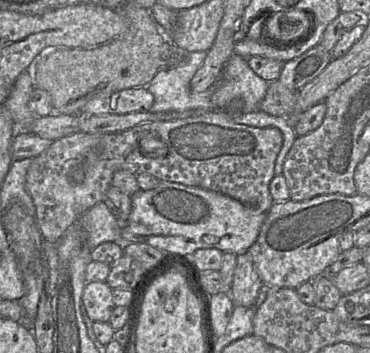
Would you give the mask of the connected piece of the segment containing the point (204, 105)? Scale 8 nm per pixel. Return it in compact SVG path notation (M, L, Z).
M197 51L184 54L184 60L177 66L170 69L161 69L154 79L147 86L147 90L153 94L154 103L150 109L151 113L160 113L167 111L209 111L212 108L212 96L216 90L216 83L201 93L193 92L190 88L190 82L197 70L203 64L207 52Z

